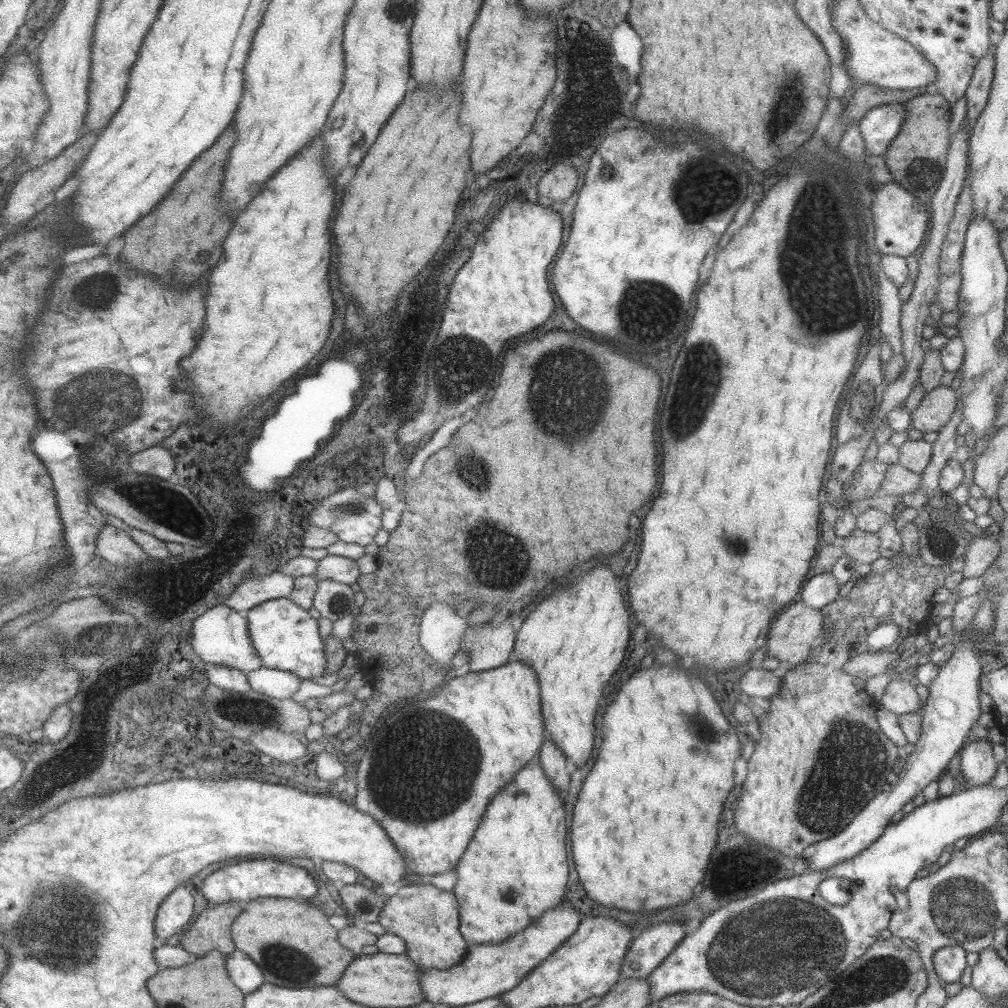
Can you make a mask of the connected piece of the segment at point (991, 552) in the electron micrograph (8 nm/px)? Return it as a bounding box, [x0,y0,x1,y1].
[962,536,1000,578]

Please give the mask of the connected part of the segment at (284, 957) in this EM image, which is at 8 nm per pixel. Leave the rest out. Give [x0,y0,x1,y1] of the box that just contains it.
[232,898,357,988]

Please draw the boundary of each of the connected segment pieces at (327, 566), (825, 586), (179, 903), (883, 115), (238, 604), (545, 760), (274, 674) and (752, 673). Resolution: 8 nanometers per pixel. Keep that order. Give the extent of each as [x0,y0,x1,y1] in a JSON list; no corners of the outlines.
[[315,555,362,584],[801,571,844,609],[156,884,195,939],[858,102,904,154],[225,570,295,614],[540,737,570,790],[246,667,302,699],[741,668,782,699]]

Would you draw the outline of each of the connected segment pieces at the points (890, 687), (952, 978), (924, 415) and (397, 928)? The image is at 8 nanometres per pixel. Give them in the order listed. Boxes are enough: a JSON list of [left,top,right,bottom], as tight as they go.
[[878,679,922,714],[931,946,966,984],[911,385,957,433],[378,881,470,970]]

